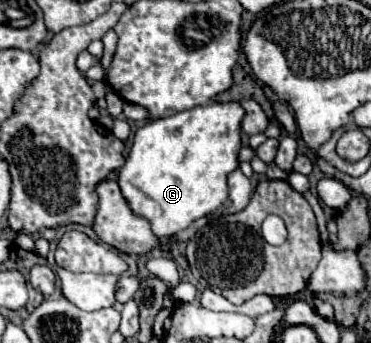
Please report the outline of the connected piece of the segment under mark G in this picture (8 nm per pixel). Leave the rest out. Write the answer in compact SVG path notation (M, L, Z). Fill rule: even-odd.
M212 102L206 106L196 106L192 110L178 112L168 118L150 120L136 130L134 144L130 148L126 164L118 174L118 186L130 210L136 216L146 218L150 222L154 236L158 236L160 240L170 240L178 232L186 230L194 220L214 212L226 200L228 196L226 176L228 172L238 168L242 116L244 110L238 102L226 102L226 104Z

